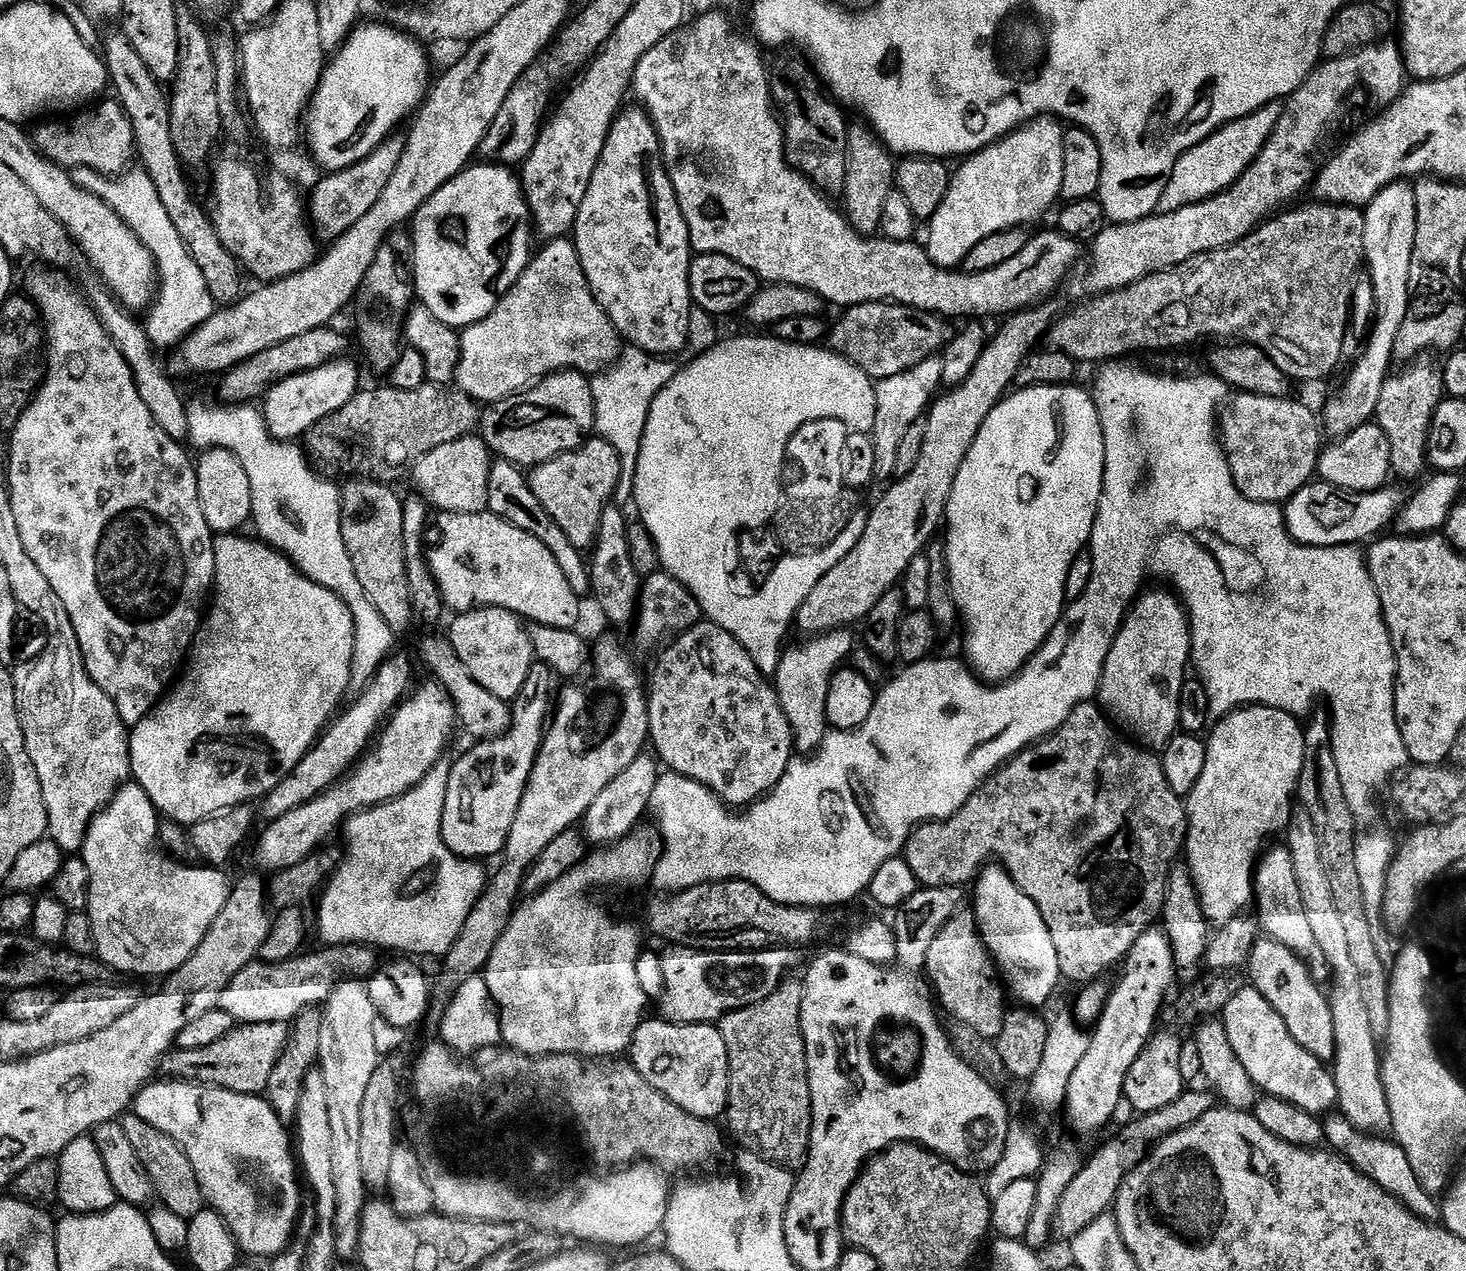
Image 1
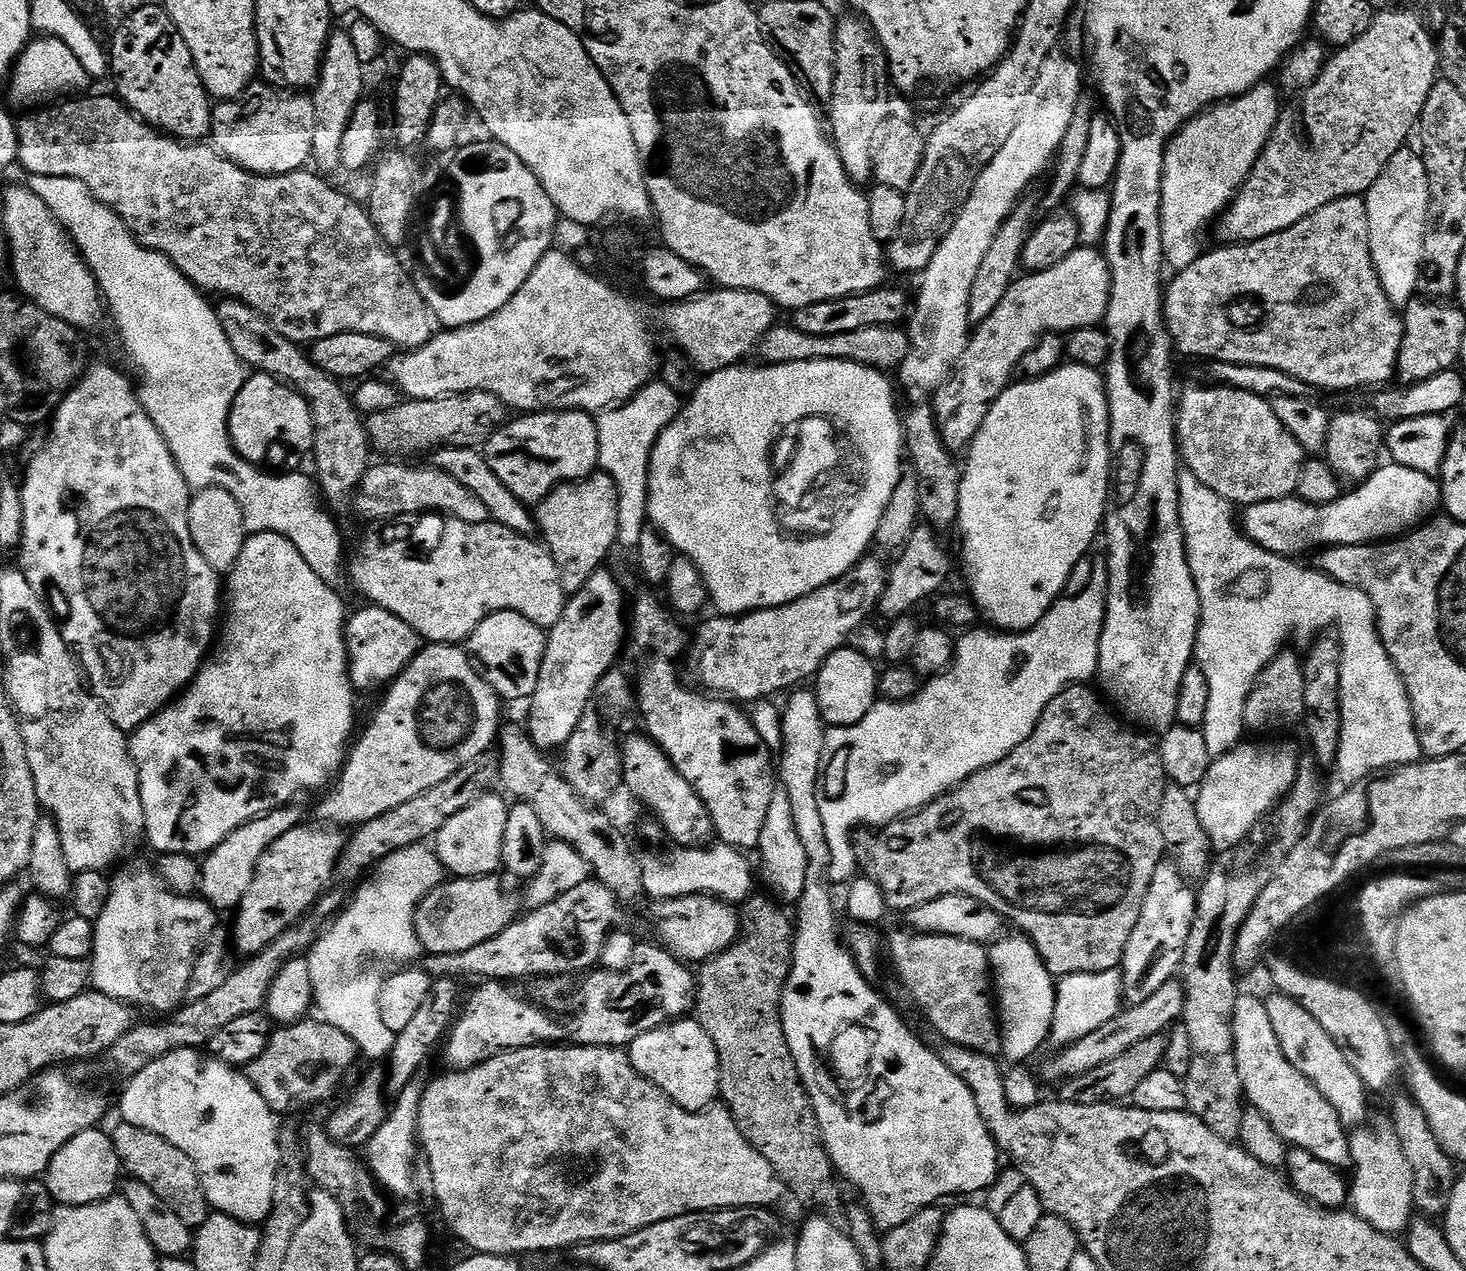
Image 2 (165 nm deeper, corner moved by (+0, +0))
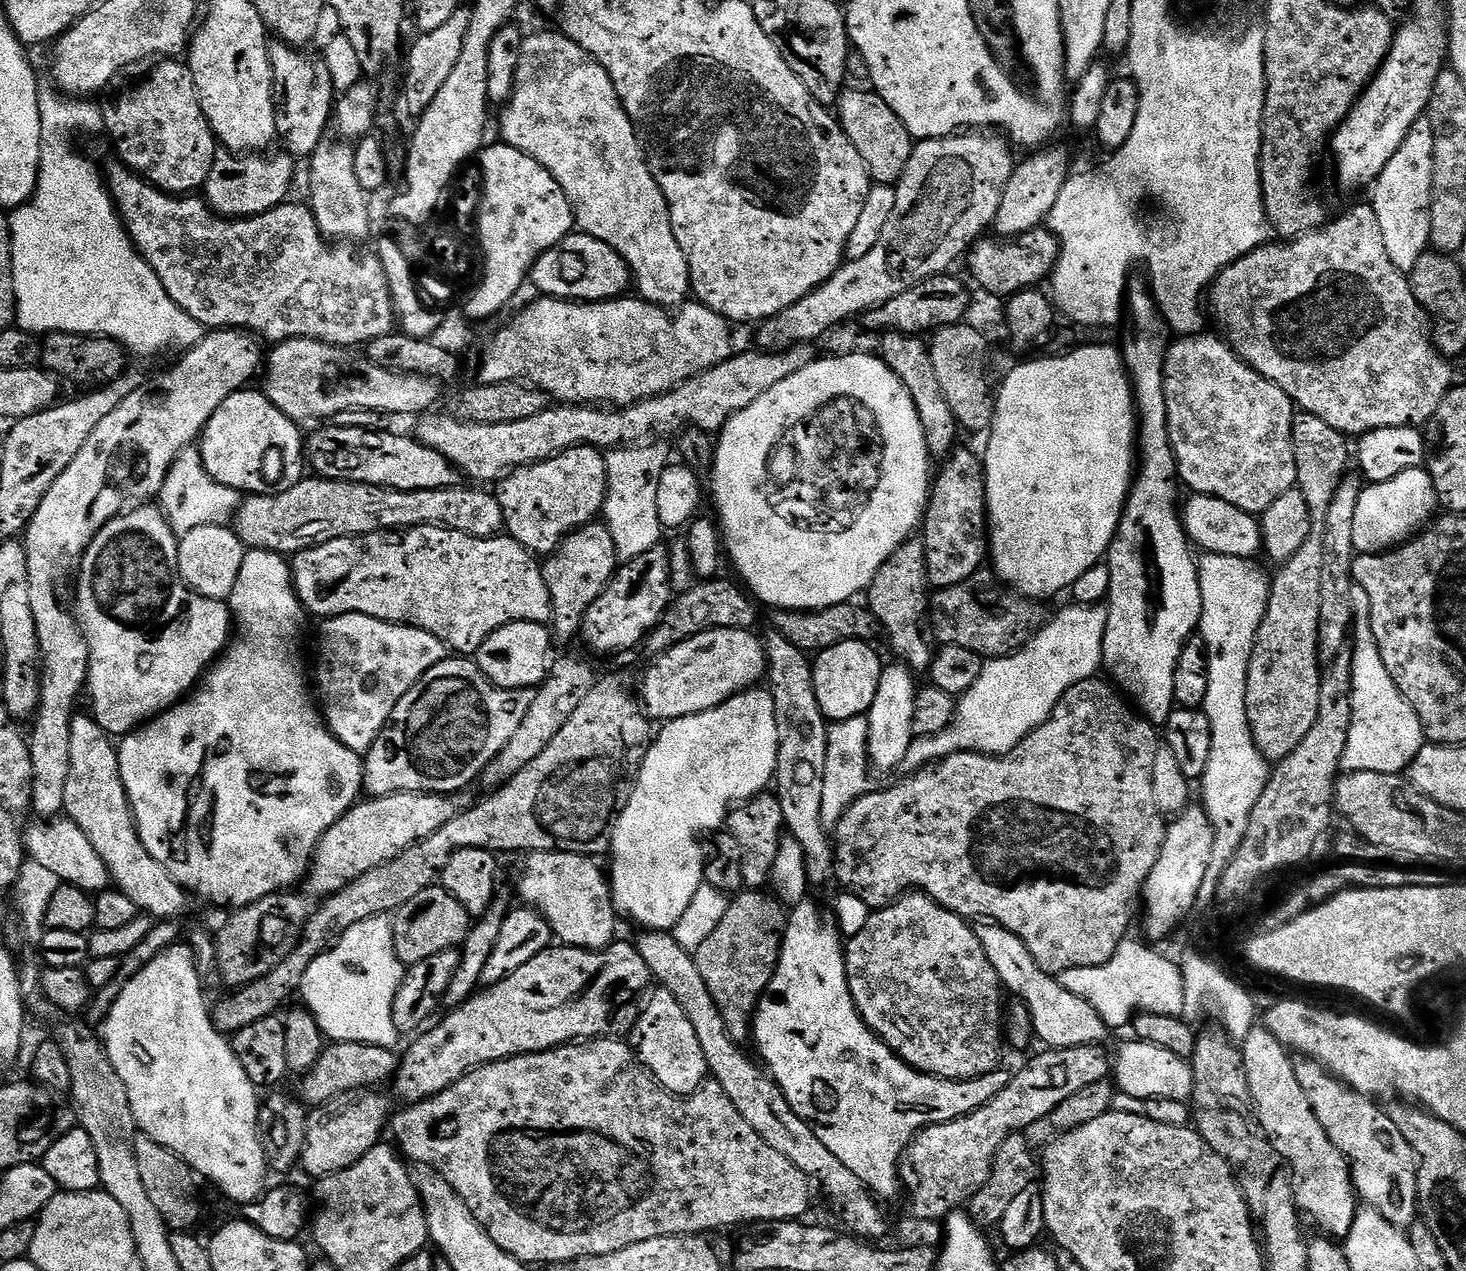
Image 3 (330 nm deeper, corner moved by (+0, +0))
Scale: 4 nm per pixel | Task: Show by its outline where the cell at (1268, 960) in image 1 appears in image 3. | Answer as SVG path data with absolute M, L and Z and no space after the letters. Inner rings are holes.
M1300 1058L1295 1066L1298 1086L1302 1086L1318 1122L1322 1122L1322 1130L1326 1130L1330 1142L1334 1142L1348 1160L1357 1197L1367 1207L1378 1210L1394 1226L1405 1230L1411 1228L1418 1219L1420 1161L1410 1142L1402 1138L1398 1126L1390 1122L1387 1111L1379 1108L1373 1097L1349 1088L1316 1060Z

